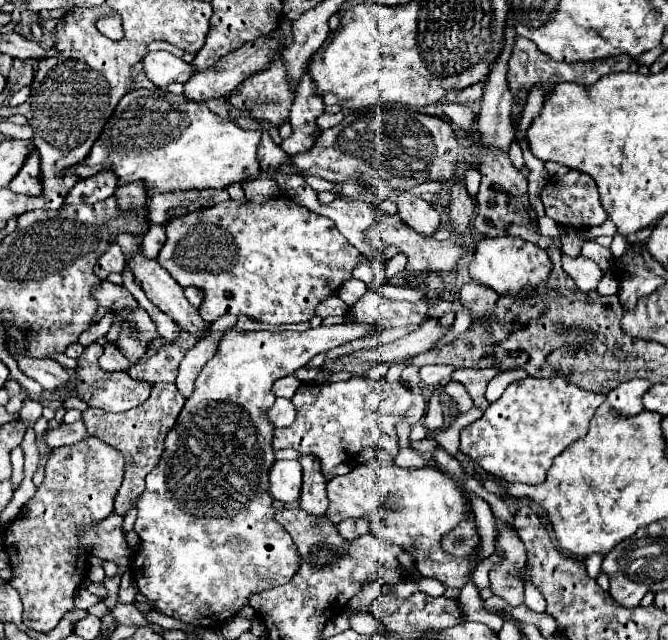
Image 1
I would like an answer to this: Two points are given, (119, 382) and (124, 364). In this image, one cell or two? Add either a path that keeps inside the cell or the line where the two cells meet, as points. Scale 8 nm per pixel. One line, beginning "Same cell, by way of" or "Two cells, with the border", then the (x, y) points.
Two cells, with the border (96, 343), (103, 346), (103, 355), (98, 360), (102, 369), (109, 373), (112, 373), (112, 371), (127, 372)

